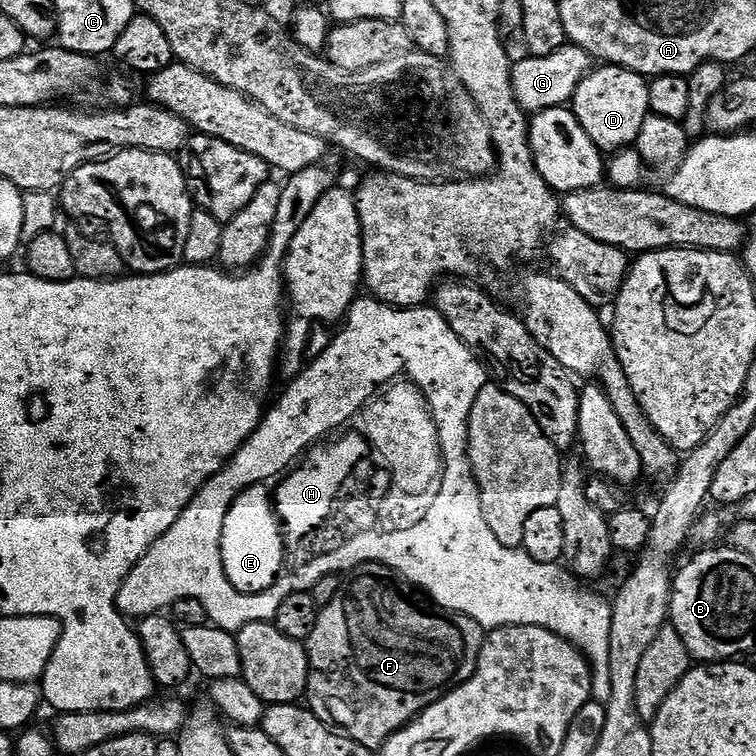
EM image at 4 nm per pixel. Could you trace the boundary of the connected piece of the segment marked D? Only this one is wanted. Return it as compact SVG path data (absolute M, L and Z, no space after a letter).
M600 66L588 73L573 94L570 107L582 130L605 154L615 154L633 147L642 130L642 122L650 115L648 80L619 66Z

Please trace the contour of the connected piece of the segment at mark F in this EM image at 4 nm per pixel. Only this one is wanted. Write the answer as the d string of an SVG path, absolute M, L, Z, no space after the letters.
M364 566L353 571L341 583L338 594L334 594L334 604L320 609L318 622L314 622L314 630L306 642L308 650L308 690L306 693L306 707L309 712L319 718L324 727L331 728L333 732L348 736L354 742L362 746L379 750L398 730L402 730L412 720L415 720L421 712L438 702L446 694L450 694L458 686L462 686L474 674L478 666L480 651L484 645L485 629L481 628L478 622L466 618L457 612L447 612L433 604L427 596L418 588L412 587L407 580L398 576L390 568L383 566Z

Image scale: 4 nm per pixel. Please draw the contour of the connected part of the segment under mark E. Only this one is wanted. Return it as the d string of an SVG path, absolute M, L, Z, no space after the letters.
M284 470L272 472L272 476L264 476L264 480L252 480L252 484L244 484L244 488L240 488L240 492L228 500L228 508L224 508L224 516L220 516L220 530L225 528L225 540L216 540L216 548L220 548L220 568L226 570L233 588L248 594L252 600L260 600L260 596L276 592L284 580L300 576L300 572L304 572L304 568L312 568L316 560L328 560L328 556L336 556L314 536L314 526L304 532L294 546L281 546L271 515L272 510L276 510L276 502L267 502L266 492L274 490L272 496L280 496L276 492L276 484L282 478Z

